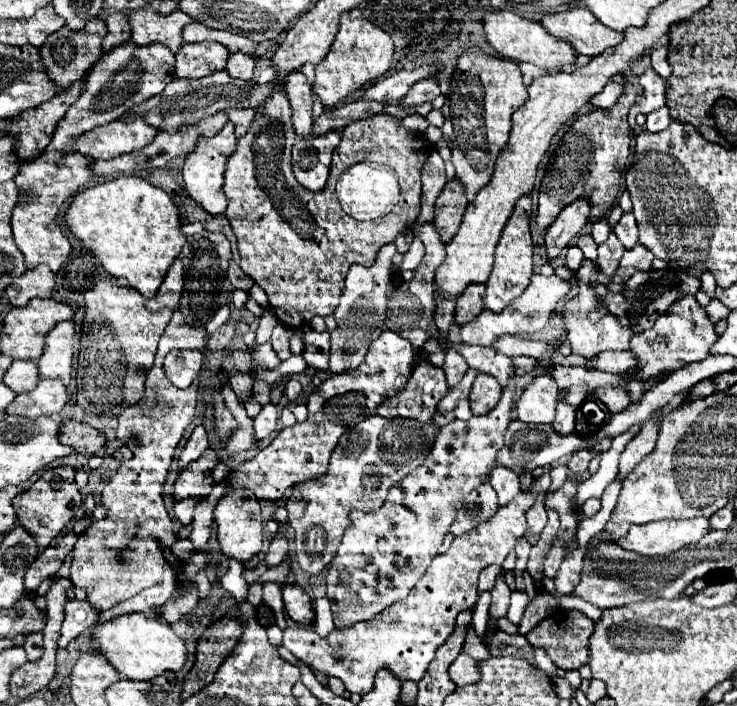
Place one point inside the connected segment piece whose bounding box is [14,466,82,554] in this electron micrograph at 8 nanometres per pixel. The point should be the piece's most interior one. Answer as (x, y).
(44, 509)

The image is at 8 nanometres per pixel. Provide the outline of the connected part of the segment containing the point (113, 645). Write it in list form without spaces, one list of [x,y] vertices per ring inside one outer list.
[[[124,614],[98,624],[94,628],[94,642],[98,644],[98,650],[108,656],[112,666],[128,680],[150,680],[164,672],[180,672],[186,662],[184,640],[174,634],[168,624],[144,614]]]

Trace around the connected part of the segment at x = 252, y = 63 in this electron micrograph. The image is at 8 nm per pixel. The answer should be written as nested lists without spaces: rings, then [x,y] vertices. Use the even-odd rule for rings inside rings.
[[[236,52],[236,54],[230,54],[228,64],[226,64],[226,72],[232,78],[252,80],[252,74],[254,74],[256,64],[258,64],[258,58],[252,58],[252,56],[246,56],[242,52]]]

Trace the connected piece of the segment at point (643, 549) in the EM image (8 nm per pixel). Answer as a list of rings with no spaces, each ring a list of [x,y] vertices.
[[[692,518],[692,520],[660,520],[660,522],[650,522],[650,524],[642,524],[642,526],[632,526],[628,530],[628,534],[620,540],[612,540],[612,536],[608,532],[600,532],[596,538],[592,538],[588,542],[588,552],[594,550],[600,542],[608,542],[608,544],[618,544],[624,550],[636,552],[640,556],[668,556],[688,544],[698,542],[702,536],[706,536],[710,530],[710,522],[708,518]]]

